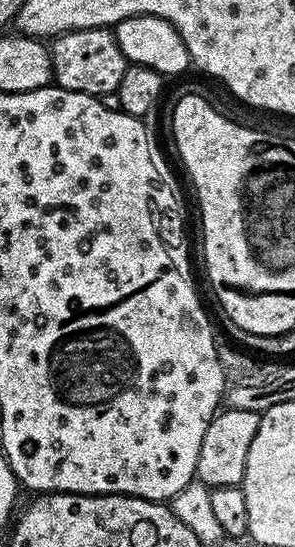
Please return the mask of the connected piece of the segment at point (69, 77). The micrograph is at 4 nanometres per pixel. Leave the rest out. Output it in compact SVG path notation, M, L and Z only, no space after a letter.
M106 28L64 32L51 41L52 78L57 88L65 88L78 94L90 94L97 98L111 97L126 74L128 60L118 50L115 31Z

